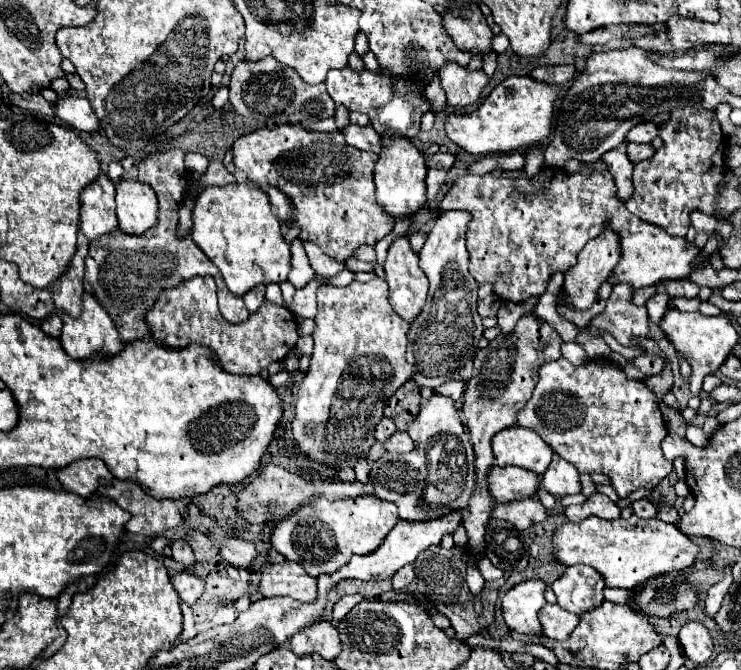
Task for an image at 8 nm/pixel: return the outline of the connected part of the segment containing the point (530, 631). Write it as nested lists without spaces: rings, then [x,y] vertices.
[[[525,580],[513,586],[501,600],[501,610],[507,626],[517,634],[541,636],[539,610],[545,606],[545,590],[549,588],[543,580]]]

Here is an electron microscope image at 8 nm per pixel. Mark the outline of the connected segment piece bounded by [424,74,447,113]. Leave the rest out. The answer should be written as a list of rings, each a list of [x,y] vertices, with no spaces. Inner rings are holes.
[[[438,74],[433,76],[431,84],[425,88],[425,97],[432,105],[433,113],[441,111],[447,104],[446,96],[440,86],[440,78]]]

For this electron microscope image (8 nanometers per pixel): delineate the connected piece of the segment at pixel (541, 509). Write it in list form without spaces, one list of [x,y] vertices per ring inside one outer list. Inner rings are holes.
[[[529,498],[529,500],[521,500],[521,502],[511,502],[511,504],[495,504],[493,518],[507,520],[517,530],[525,530],[533,524],[547,520],[549,512],[537,498]]]

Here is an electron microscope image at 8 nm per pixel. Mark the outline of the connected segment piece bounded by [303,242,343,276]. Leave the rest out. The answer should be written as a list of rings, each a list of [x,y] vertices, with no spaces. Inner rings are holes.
[[[303,242],[303,248],[305,248],[305,252],[307,252],[307,256],[309,256],[309,262],[311,262],[311,266],[313,266],[313,270],[317,272],[317,274],[323,274],[323,276],[335,276],[337,272],[341,272],[343,270],[343,262],[335,262],[335,260],[331,260],[329,256],[319,256],[319,248],[313,244],[313,242]]]

